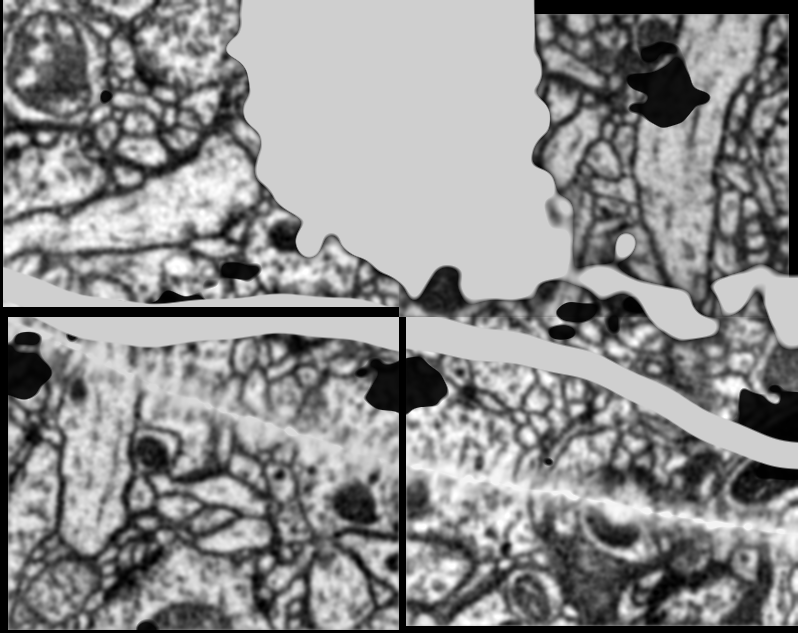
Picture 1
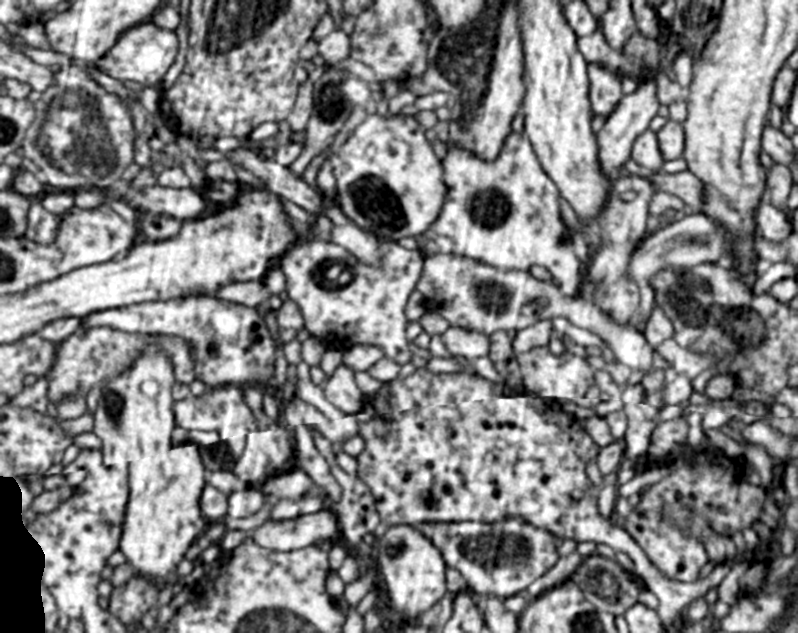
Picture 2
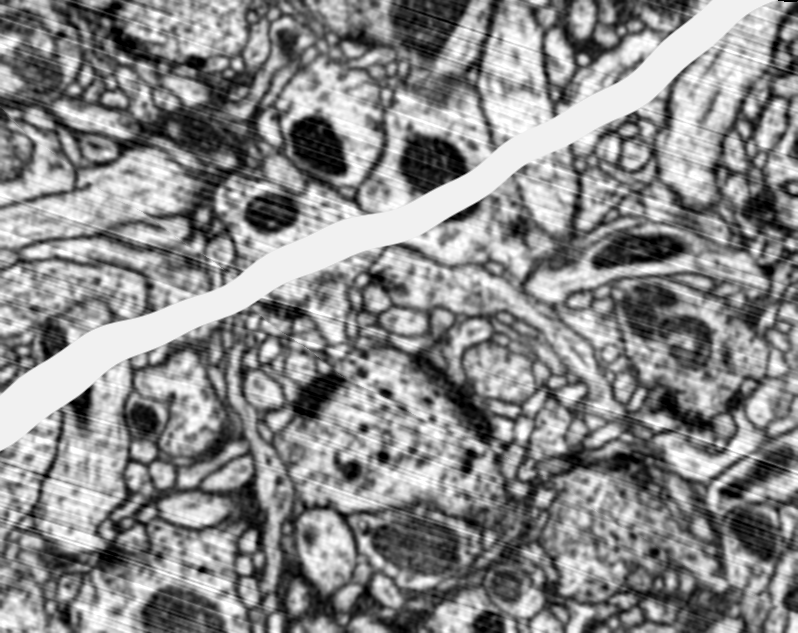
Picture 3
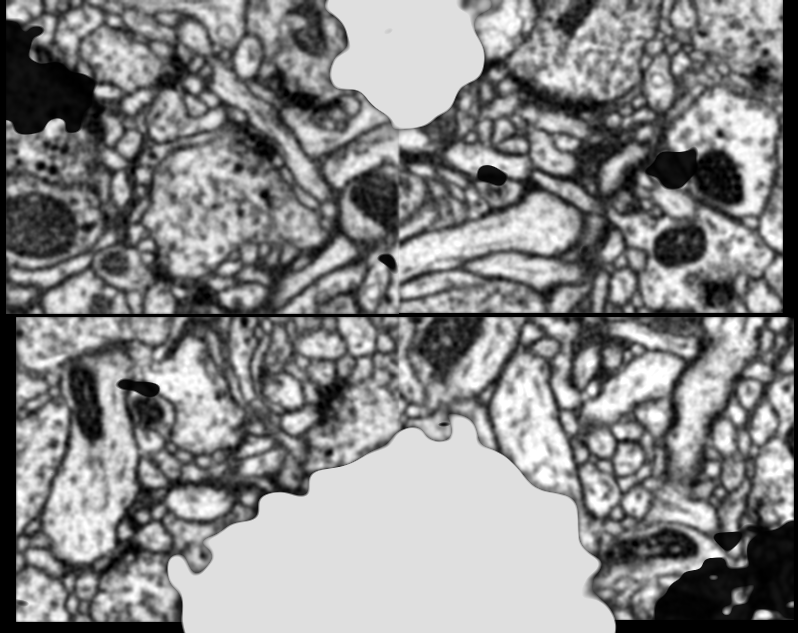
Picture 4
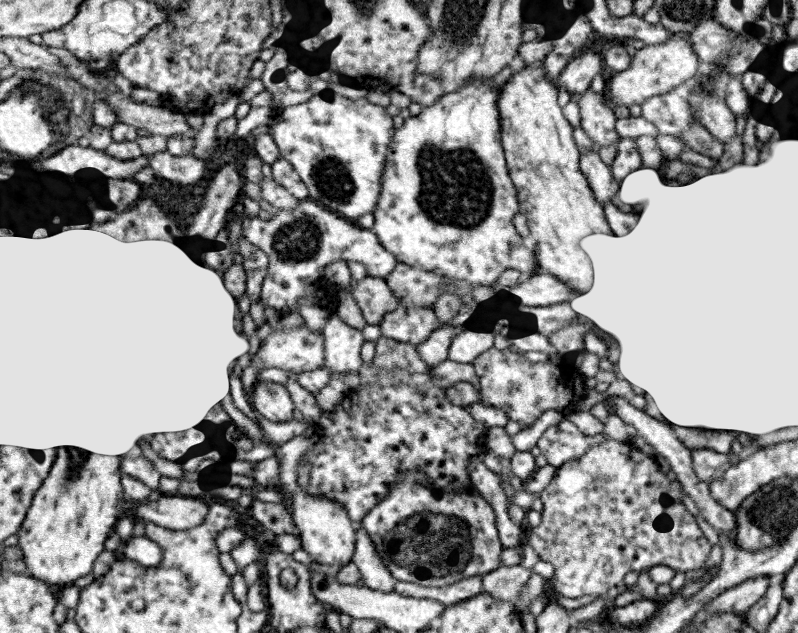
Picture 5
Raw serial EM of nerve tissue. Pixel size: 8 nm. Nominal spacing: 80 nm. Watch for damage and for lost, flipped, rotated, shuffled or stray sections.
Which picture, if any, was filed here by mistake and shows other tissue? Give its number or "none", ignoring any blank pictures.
none

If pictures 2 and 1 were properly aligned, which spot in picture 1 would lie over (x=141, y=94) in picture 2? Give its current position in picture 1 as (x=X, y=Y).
(x=112, y=31)

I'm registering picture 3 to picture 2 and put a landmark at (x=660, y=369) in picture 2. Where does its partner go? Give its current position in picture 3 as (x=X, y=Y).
(x=601, y=373)

